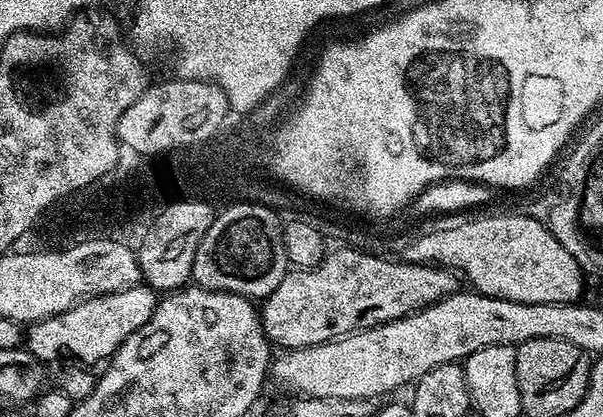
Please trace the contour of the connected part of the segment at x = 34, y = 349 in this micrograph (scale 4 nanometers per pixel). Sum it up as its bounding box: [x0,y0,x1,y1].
[24,285,159,365]

